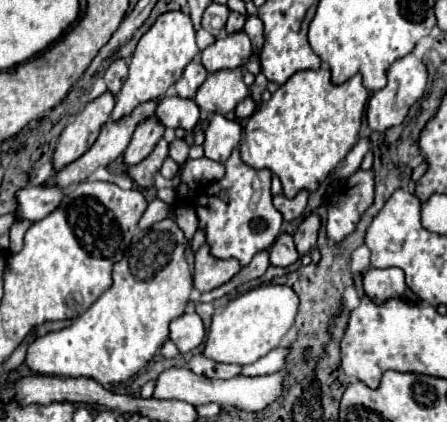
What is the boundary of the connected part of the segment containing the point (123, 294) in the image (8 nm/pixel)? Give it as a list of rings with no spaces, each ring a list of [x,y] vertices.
[[[173,219],[149,229],[137,229],[129,253],[113,267],[113,285],[73,325],[35,339],[25,365],[39,375],[89,377],[99,385],[123,383],[135,377],[169,339],[169,323],[185,313],[193,275],[185,259],[189,241]]]

